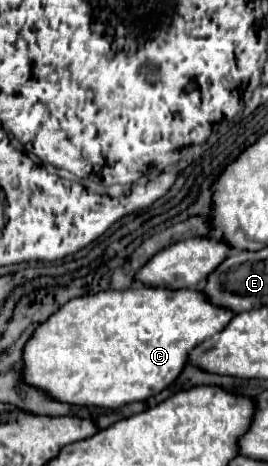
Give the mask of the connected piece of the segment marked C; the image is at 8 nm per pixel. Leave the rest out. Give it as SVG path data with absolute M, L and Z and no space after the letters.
M142 285L126 291L100 291L94 295L70 299L48 321L44 321L24 347L24 381L40 387L58 401L74 405L96 405L106 409L124 403L146 401L170 387L186 367L186 353L206 337L218 333L232 321L230 309L210 305L198 289L162 289Z

